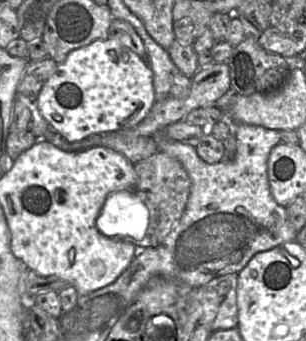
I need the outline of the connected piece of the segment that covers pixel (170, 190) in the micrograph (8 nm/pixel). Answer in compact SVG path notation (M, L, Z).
M163 152L134 164L136 182L133 191L147 207L149 222L145 236L141 240L125 238L121 240L130 242L137 249L155 247L159 245L174 229L181 219L191 192L191 180L183 165L175 158Z

